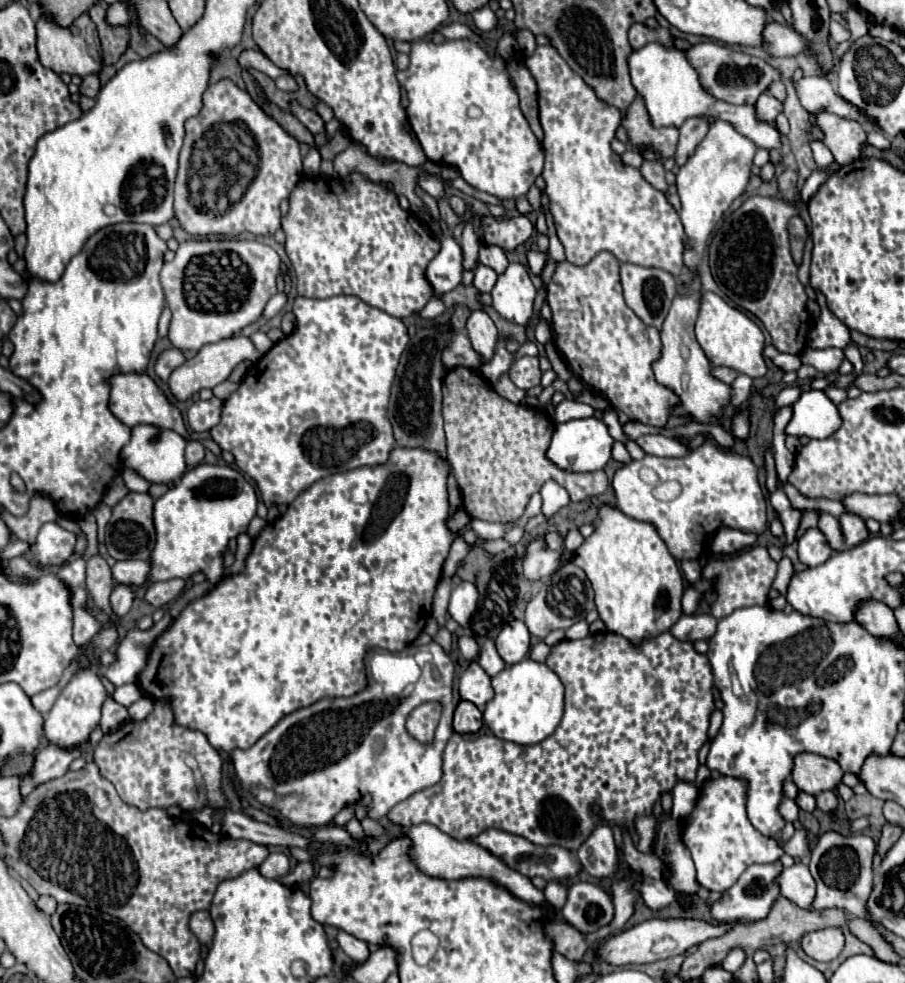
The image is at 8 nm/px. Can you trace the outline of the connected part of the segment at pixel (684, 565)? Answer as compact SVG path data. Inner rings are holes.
M683 560L680 564L686 581L695 583L702 579L702 568L698 561Z

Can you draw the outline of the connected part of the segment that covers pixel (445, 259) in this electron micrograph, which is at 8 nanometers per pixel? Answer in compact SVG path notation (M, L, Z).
M442 219L439 220L439 224L443 232L441 251L427 265L427 281L435 295L443 295L443 293L455 289L461 283L461 273L463 273L461 247L453 239L451 231Z

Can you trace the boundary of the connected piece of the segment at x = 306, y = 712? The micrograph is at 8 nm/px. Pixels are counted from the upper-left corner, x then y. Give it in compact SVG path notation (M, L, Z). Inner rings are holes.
M431 641L425 649L433 655L431 665L429 665L429 667L423 667L423 673L421 673L419 681L417 681L415 685L409 685L401 695L397 695L397 697L385 697L381 685L379 685L377 681L371 681L365 691L361 691L361 693L357 693L357 695L353 695L353 697L347 697L347 699L321 699L321 701L317 701L317 703L313 703L313 705L309 705L309 707L305 707L305 709L299 709L299 711L295 711L295 713L283 717L283 721L279 721L271 731L267 731L249 751L239 751L239 749L233 751L233 765L235 765L237 779L241 781L241 787L243 787L257 803L261 803L263 807L275 811L275 813L277 813L279 817L283 817L285 821L297 821L297 825L325 825L325 823L329 823L343 807L357 803L363 795L371 795L373 799L381 801L381 817L387 817L387 813L389 813L399 801L405 801L405 799L411 797L413 793L417 793L417 791L421 791L421 789L425 789L425 787L435 785L435 783L441 779L441 755L443 755L445 743L447 743L449 737L453 735L453 727L451 727L451 719L453 719L453 711L455 711L453 695L451 695L451 689L453 689L453 663L451 663L449 655L445 655L443 649L441 649L435 641ZM425 701L443 701L443 717L441 717L441 721L439 721L437 735L435 735L435 741L433 741L431 745L421 745L419 741L415 741L413 737L409 737L409 733L407 733L407 729L405 729L405 719L407 719L409 711L413 711L417 705L421 705L421 703L425 703Z

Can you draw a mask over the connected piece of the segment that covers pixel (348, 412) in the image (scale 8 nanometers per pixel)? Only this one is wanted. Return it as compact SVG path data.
M329 297L293 301L297 331L275 343L255 367L251 367L241 387L225 401L221 423L211 429L211 439L231 451L239 471L247 473L259 487L263 503L289 505L311 483L365 465L383 465L395 449L391 423L387 421L389 391L403 349L409 343L407 327L401 319L365 305L359 297Z

